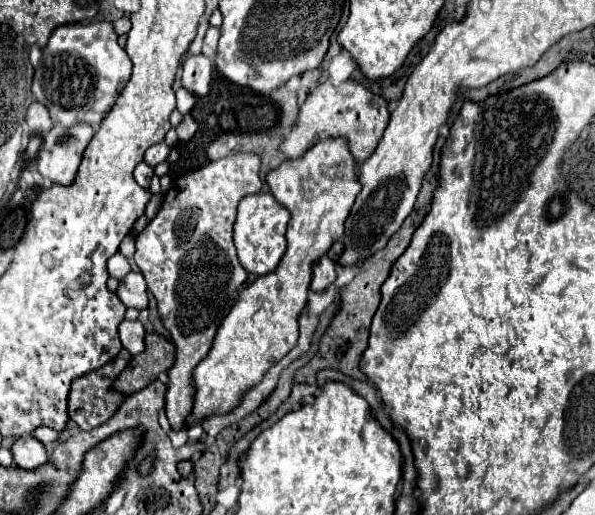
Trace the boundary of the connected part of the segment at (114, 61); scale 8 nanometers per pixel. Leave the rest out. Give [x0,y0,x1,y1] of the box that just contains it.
[32,22,132,128]

